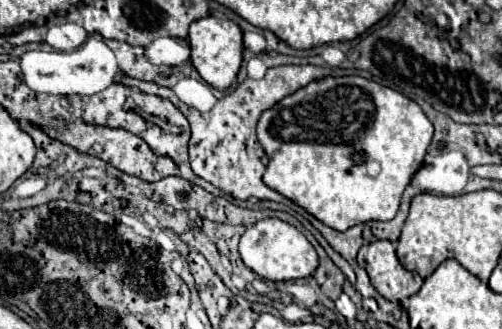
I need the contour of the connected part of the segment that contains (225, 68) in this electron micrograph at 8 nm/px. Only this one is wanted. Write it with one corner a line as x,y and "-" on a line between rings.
203,17
199,21
193,21
189,27
187,41
191,45
191,63
207,81
211,87
223,91
227,89
241,67
243,61
243,33
239,25
235,25
229,19
217,19
217,17

